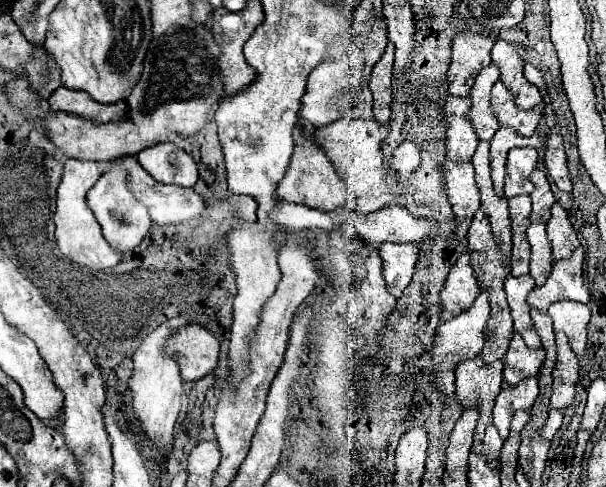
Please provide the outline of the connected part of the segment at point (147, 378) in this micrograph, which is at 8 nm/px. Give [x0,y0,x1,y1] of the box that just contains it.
[128,314,190,454]

